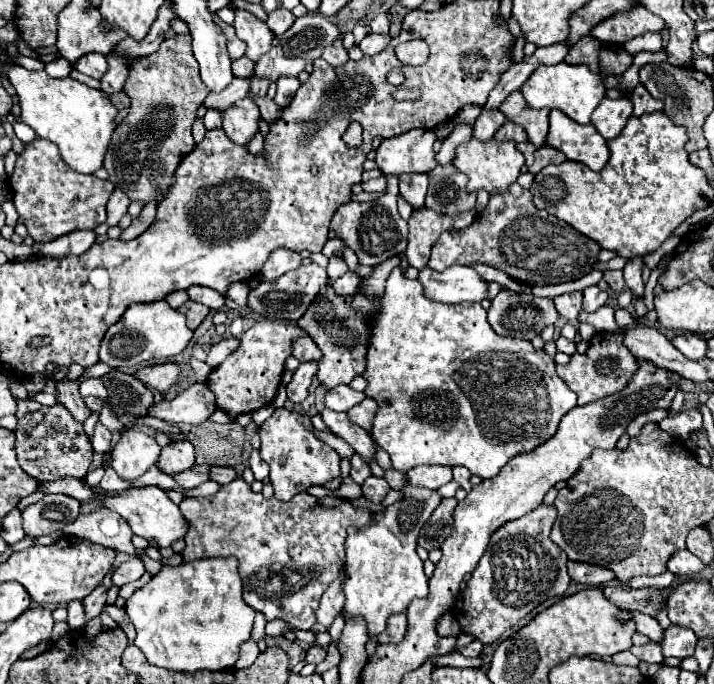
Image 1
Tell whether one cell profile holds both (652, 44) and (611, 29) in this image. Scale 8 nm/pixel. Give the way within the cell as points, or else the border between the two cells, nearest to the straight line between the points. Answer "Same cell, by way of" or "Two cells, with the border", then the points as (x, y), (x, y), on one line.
Two cells, with the border (624, 46), (624, 44), (627, 41), (633, 40), (635, 37), (643, 36), (645, 33), (660, 33)

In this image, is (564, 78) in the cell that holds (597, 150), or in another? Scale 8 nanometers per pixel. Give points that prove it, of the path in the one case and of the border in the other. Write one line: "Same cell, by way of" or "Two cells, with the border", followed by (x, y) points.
Two cells, with the border (550, 110), (558, 109), (559, 111), (565, 113), (567, 117), (570, 117), (573, 121), (576, 121), (581, 125), (588, 125), (590, 122)

